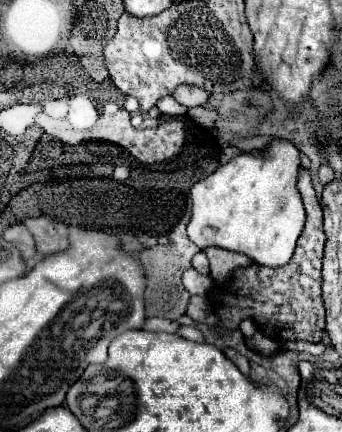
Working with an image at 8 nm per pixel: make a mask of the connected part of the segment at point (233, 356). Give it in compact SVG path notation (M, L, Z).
M224 351L224 355L226 355L242 373L248 373L250 367L248 367L248 359L246 359L244 355L240 355L238 351Z

